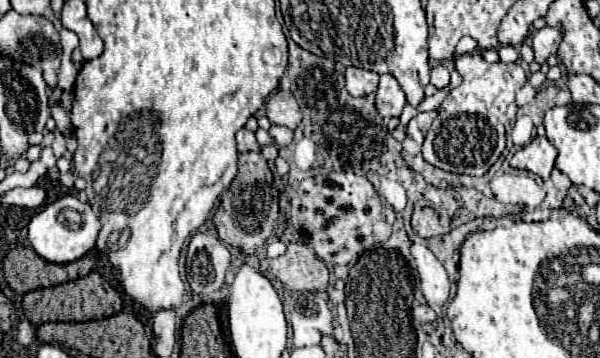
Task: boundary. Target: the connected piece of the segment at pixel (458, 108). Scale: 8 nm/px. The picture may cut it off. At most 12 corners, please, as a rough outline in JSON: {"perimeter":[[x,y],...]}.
{"perimeter":[[456,56],[422,156],[482,176],[504,150],[516,62]]}

